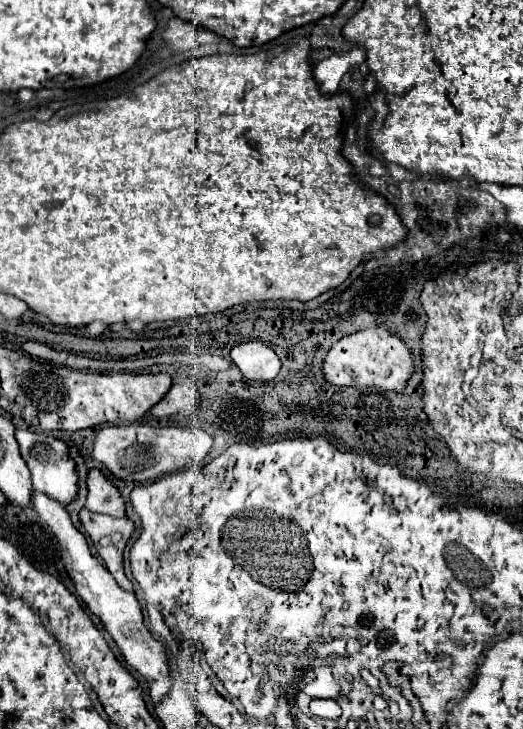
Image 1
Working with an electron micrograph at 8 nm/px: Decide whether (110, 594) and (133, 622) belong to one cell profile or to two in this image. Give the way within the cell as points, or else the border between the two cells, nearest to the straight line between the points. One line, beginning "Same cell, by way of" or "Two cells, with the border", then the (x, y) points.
Same cell, by way of (121, 616)

